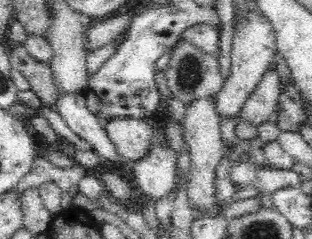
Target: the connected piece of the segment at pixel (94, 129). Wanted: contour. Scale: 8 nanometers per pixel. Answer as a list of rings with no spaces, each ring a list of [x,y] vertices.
[[[62,93],[55,100],[58,113],[66,121],[67,125],[86,142],[92,145],[92,151],[101,159],[112,163],[113,166],[126,166],[126,159],[116,153],[116,147],[110,143],[104,127],[98,122],[98,117],[90,112],[86,105],[84,93]]]

